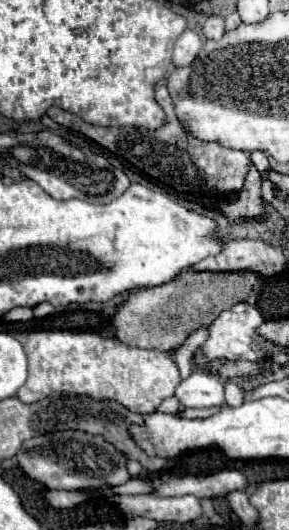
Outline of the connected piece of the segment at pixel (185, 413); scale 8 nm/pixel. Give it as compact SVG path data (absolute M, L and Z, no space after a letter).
M213 406L213 408L181 408L179 410L179 414L183 416L183 418L209 418L209 416L213 416L213 414L217 414L221 408L219 406Z

